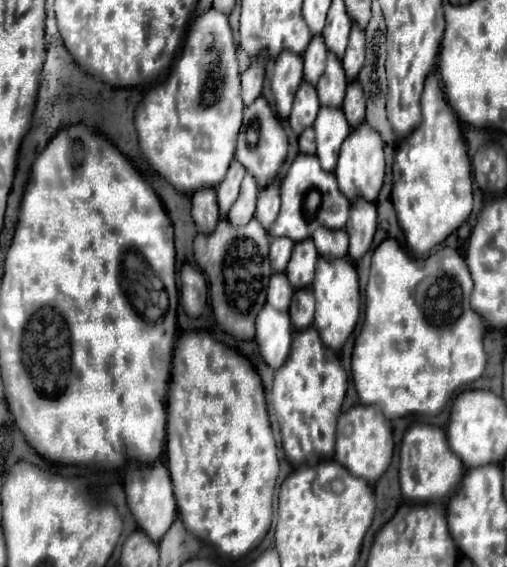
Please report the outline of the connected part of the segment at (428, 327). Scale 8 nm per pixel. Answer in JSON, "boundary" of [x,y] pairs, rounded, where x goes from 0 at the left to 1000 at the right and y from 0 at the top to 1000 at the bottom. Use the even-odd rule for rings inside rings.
{"boundary":[[[761,422],[738,443],[722,506],[722,559],[694,619],[698,679],[718,714],[746,714],[761,739],[785,739],[813,728],[864,732],[903,683],[931,675],[951,661],[959,644],[951,608],[959,573],[927,545],[927,513],[931,492],[923,471],[895,439],[856,446],[852,471],[836,471],[836,460],[809,457],[777,422]]]}

